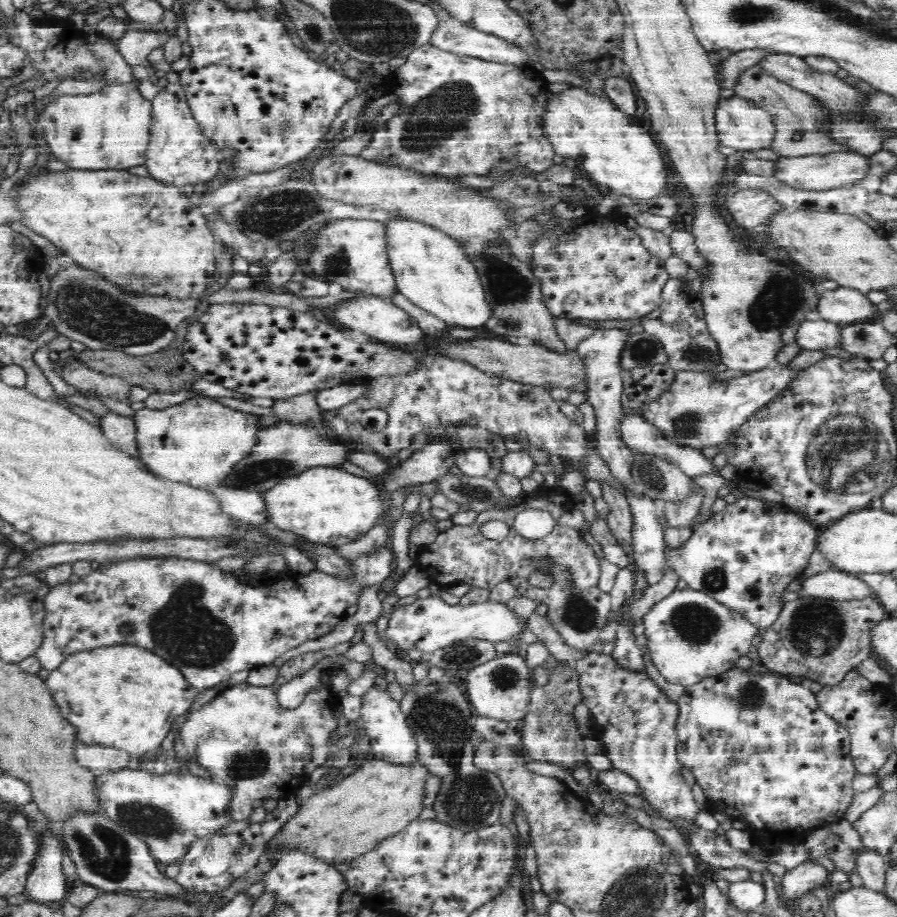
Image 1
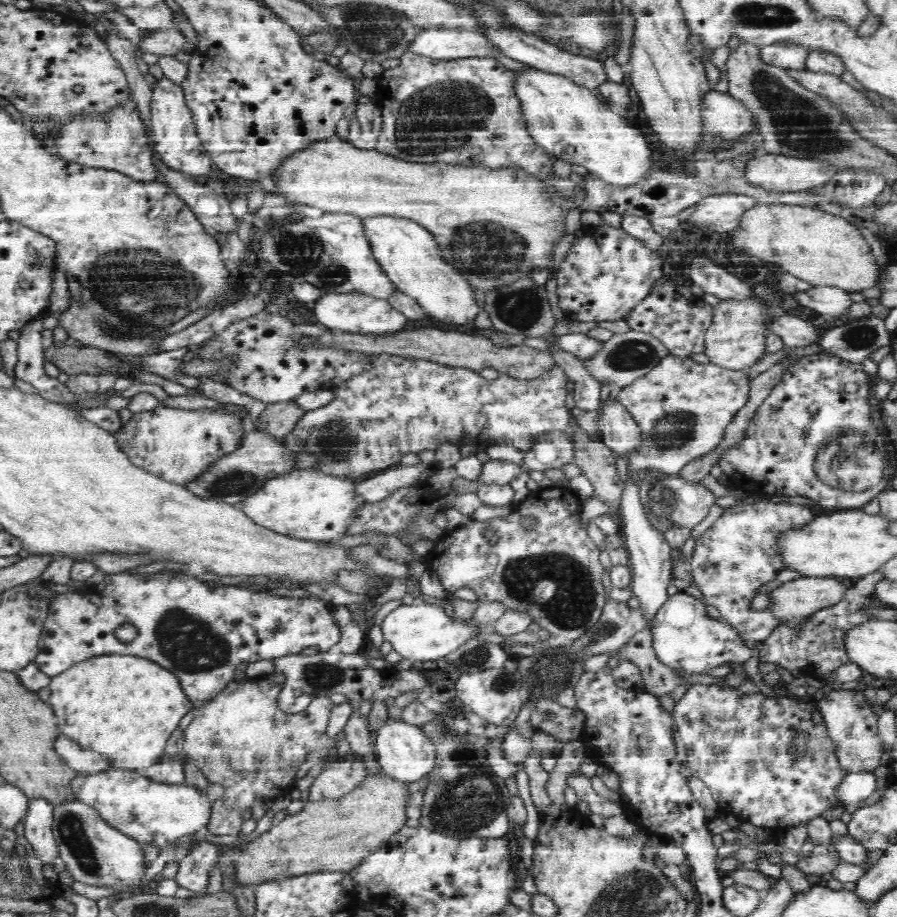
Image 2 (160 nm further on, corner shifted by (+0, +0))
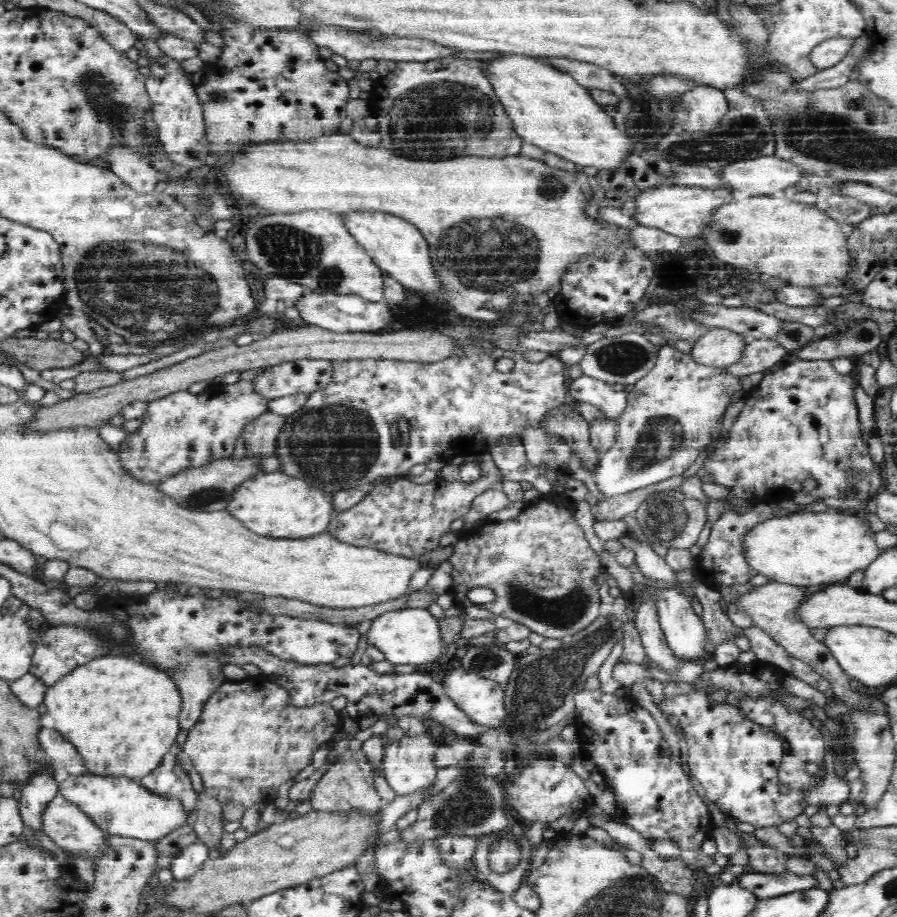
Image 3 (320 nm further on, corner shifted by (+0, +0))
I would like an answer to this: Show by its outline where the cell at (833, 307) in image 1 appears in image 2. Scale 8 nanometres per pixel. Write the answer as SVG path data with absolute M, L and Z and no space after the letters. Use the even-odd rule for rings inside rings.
M830 285L814 286L807 292L796 293L795 299L827 320L850 314L854 304L850 292Z

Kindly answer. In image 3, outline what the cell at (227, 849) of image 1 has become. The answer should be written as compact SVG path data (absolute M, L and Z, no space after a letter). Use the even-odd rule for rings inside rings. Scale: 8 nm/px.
M200 839L188 844L182 852L173 856L171 871L177 881L189 881L196 873L200 873L209 861L210 847Z

